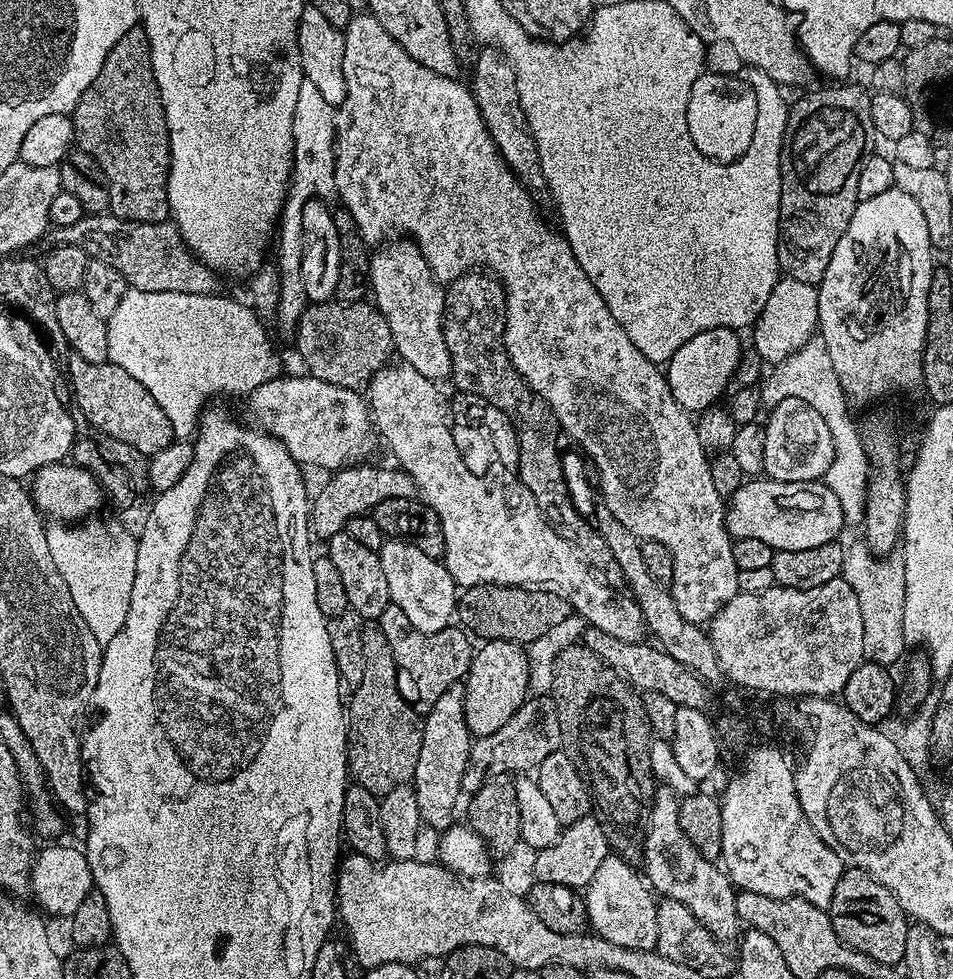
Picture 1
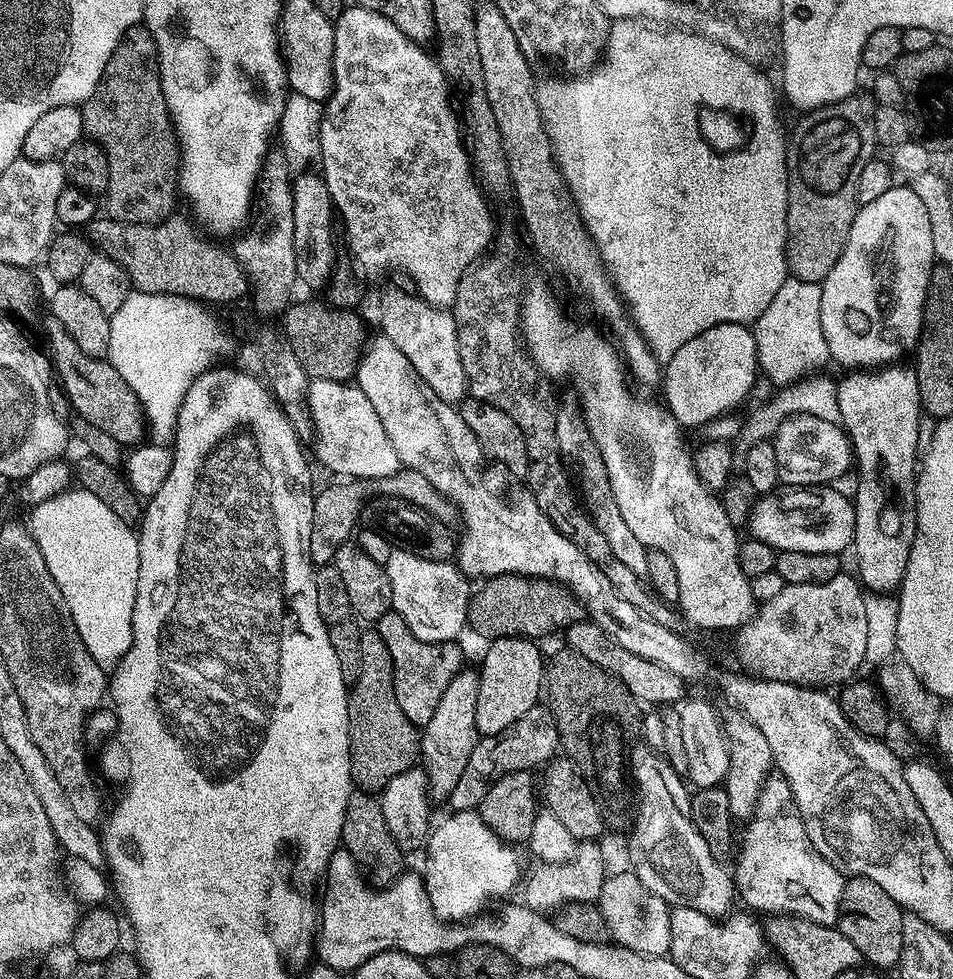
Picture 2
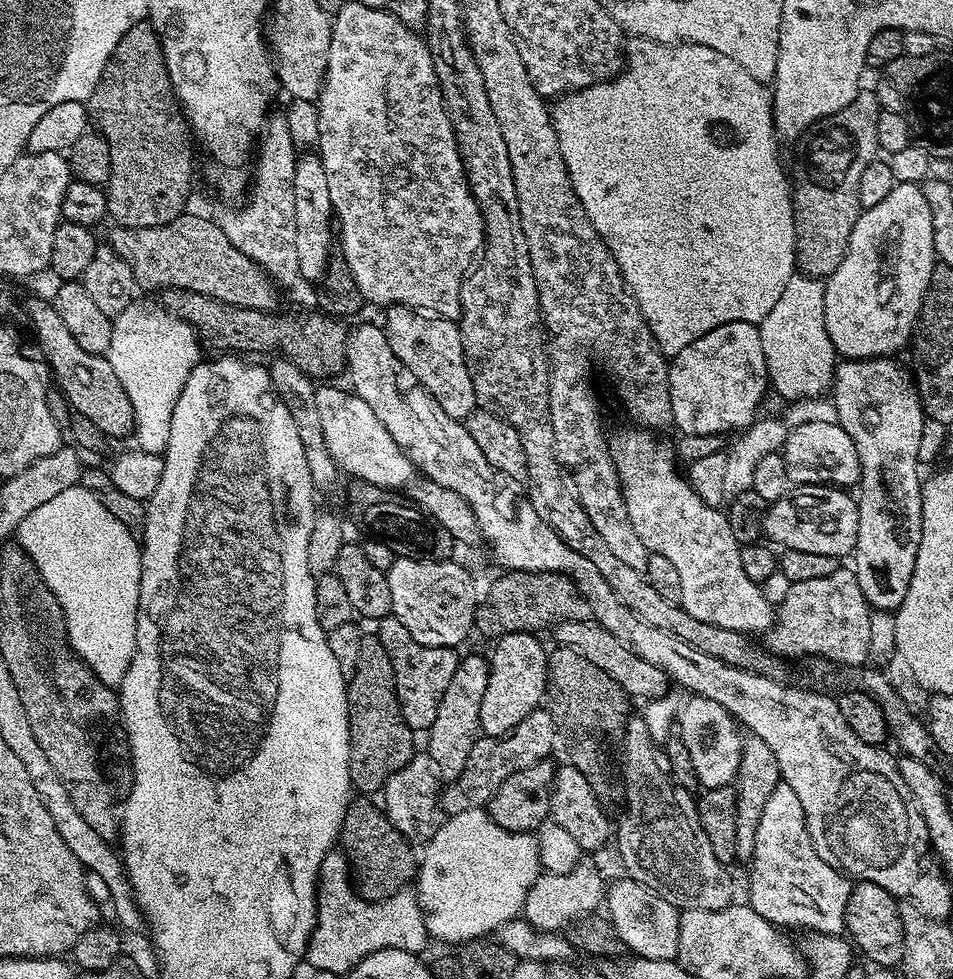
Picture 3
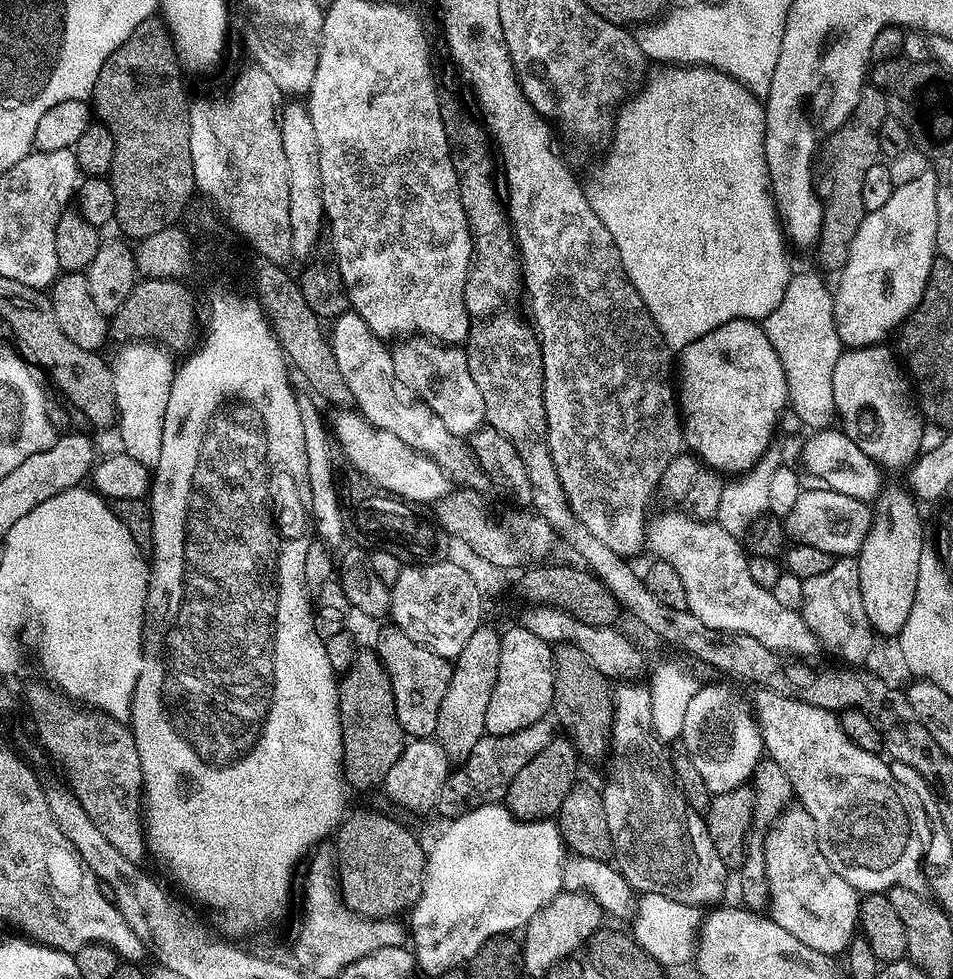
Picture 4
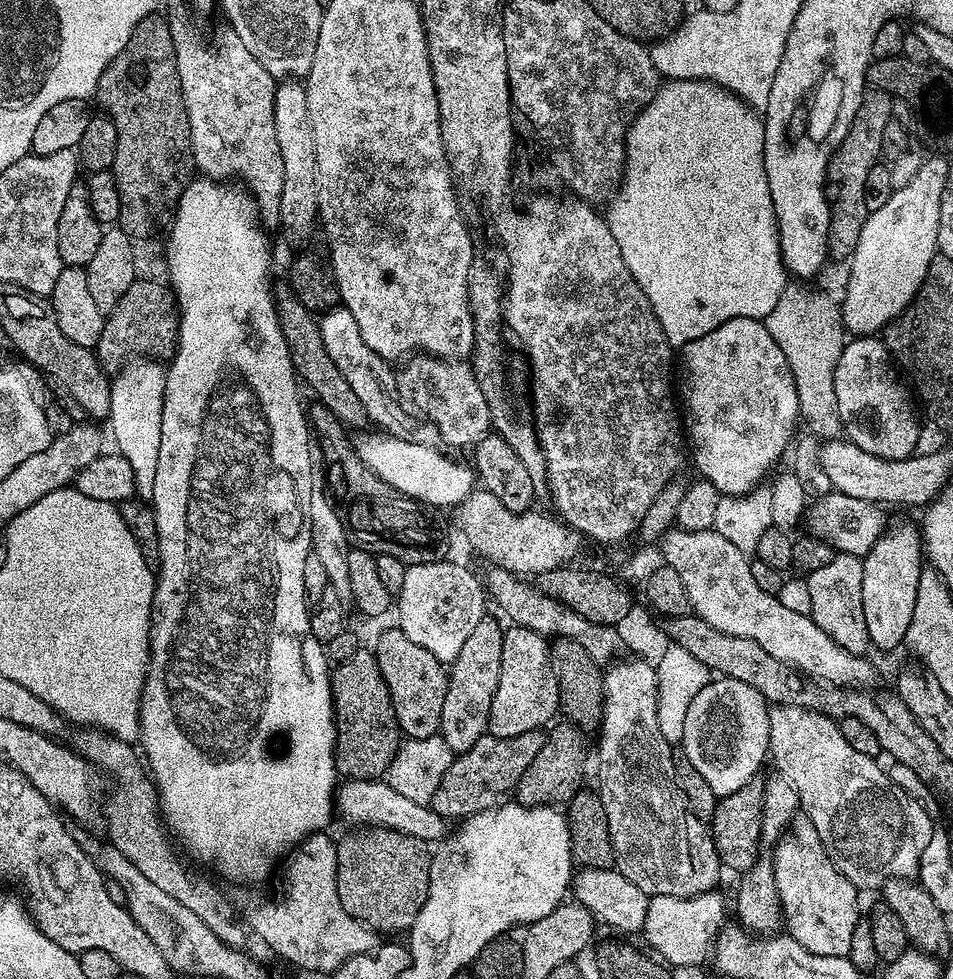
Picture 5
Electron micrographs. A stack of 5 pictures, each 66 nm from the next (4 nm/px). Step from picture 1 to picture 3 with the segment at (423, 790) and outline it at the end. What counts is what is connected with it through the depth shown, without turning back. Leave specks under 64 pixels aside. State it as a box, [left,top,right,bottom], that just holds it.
[426,655,488,782]

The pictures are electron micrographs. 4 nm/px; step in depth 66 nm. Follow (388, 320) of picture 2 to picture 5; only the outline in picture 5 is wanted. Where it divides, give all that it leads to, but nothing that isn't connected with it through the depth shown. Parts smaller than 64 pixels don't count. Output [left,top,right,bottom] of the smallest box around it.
[400,354,490,449]

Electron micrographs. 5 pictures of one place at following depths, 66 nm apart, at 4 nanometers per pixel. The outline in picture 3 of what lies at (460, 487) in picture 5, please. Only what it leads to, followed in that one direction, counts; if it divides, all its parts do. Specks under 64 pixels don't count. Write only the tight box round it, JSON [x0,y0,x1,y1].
[316,388,414,490]

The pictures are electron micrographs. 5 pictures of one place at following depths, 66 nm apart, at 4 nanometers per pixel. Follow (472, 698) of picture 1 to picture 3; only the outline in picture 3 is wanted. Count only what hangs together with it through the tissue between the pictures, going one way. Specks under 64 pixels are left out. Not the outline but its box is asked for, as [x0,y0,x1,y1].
[480,632,549,736]

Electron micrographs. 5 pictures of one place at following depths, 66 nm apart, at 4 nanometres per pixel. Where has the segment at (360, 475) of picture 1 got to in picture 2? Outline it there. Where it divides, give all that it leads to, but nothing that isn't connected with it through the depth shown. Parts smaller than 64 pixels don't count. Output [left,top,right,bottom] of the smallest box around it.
[308,466,456,566]

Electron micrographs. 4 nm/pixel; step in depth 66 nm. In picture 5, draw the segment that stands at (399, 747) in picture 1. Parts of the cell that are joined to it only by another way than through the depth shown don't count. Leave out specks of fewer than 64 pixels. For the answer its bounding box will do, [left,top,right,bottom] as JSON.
[330,650,402,781]

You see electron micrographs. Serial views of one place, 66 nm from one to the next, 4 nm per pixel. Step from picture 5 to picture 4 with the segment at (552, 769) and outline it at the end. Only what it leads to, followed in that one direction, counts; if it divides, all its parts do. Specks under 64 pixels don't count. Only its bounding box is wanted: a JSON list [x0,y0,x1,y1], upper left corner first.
[506,738,578,820]

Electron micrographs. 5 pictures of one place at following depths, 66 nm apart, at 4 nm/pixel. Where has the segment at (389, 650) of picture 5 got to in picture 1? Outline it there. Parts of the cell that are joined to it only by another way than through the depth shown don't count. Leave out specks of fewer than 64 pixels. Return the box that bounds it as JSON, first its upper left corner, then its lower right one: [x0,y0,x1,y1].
[378,603,474,714]

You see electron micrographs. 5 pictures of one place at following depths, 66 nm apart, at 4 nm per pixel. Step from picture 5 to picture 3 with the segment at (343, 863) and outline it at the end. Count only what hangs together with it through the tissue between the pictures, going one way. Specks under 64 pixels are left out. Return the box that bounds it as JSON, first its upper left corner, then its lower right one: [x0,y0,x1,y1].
[338,799,418,900]

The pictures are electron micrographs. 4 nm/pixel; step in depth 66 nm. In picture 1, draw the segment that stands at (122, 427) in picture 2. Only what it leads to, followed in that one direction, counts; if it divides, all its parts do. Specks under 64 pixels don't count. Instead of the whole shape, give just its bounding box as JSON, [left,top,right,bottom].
[68,354,174,458]

